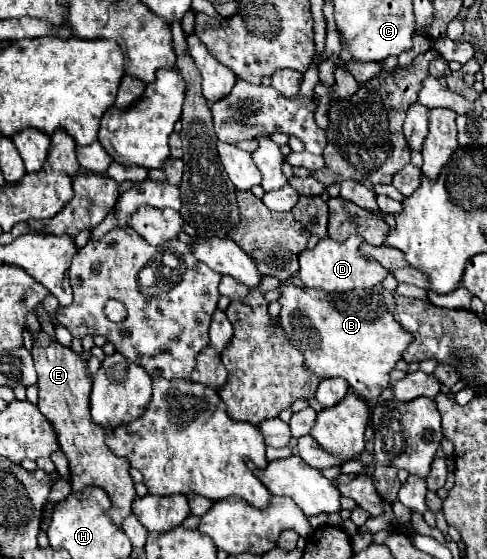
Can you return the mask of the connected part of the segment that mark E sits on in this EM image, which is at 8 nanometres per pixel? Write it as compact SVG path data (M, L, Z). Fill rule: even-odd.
M40 332L38 338L34 340L32 356L38 372L38 408L56 430L60 450L68 458L72 492L78 494L88 486L104 488L112 502L112 508L108 510L112 514L112 522L118 528L122 528L122 522L134 514L132 512L132 502L136 498L134 480L128 474L130 470L128 460L116 456L106 446L108 432L94 424L90 418L92 380L86 376L86 360L76 356L70 348L64 348L62 344L50 340L44 332Z

